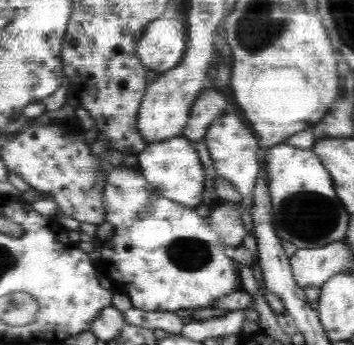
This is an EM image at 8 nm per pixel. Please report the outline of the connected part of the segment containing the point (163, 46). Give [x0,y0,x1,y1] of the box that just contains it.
[136,18,187,74]

